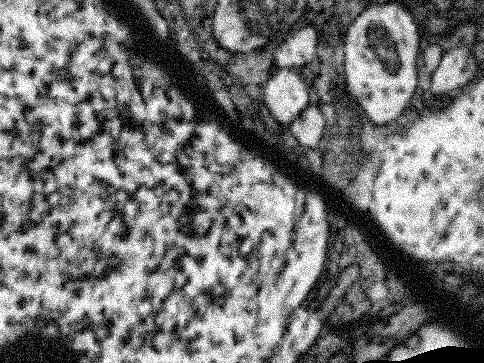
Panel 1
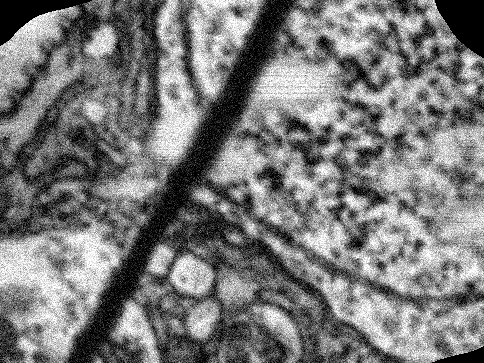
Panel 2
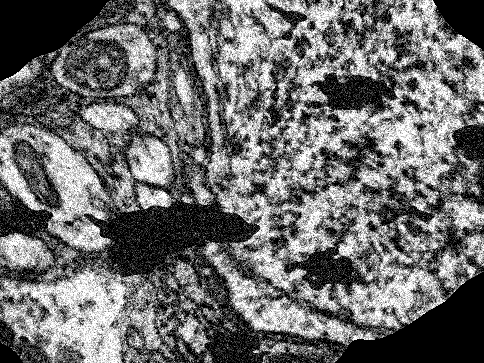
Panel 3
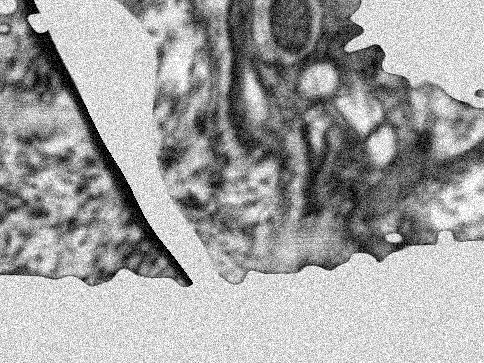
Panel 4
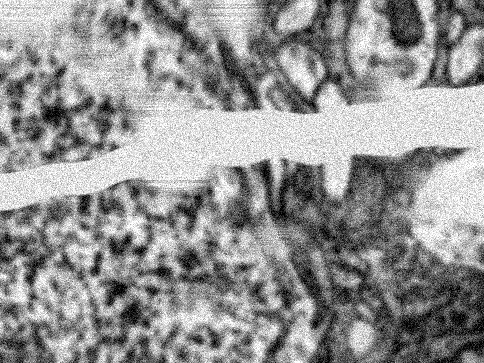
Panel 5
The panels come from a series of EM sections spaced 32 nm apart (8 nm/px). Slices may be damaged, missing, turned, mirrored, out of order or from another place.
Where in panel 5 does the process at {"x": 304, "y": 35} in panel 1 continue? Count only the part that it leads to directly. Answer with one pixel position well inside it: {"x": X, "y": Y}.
{"x": 298, "y": 16}

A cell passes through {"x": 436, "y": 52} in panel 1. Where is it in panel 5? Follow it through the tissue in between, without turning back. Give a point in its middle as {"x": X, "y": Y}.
{"x": 456, "y": 27}

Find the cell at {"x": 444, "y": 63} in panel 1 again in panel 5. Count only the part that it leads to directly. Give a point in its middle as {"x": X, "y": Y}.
{"x": 466, "y": 57}

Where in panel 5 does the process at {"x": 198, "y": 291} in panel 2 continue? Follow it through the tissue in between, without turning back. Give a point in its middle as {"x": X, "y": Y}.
{"x": 302, "y": 63}

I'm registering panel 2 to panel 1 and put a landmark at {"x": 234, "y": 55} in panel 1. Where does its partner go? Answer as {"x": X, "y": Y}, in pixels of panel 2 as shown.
{"x": 260, "y": 300}

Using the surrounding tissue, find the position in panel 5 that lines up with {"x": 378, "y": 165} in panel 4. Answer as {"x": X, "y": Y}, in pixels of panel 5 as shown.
{"x": 339, "y": 187}

